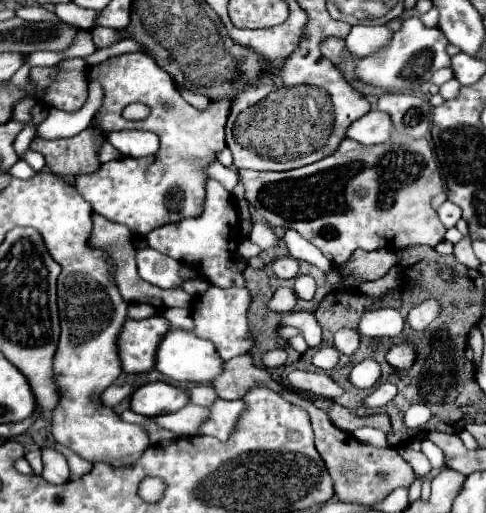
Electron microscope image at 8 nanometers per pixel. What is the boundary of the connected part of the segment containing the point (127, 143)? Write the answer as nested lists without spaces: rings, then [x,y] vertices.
[[[114,131],[107,140],[126,157],[148,157],[156,155],[160,149],[160,139],[152,131]]]

